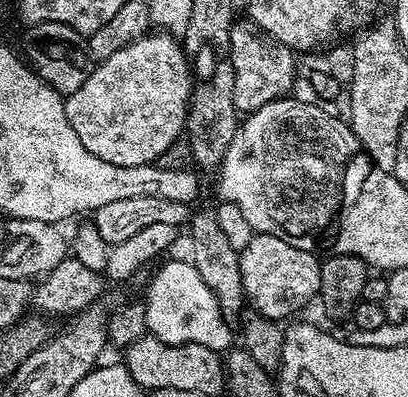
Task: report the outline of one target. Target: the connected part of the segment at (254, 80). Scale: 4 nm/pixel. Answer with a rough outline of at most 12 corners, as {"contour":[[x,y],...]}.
{"contour":[[249,18],[232,33],[234,105],[291,95],[296,53]]}

